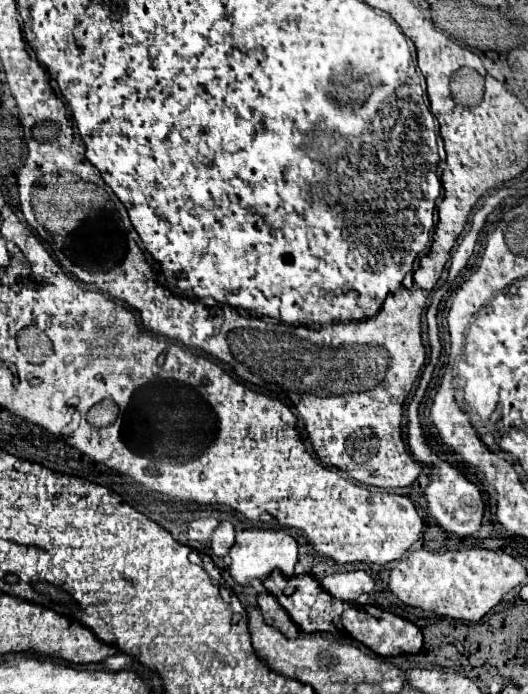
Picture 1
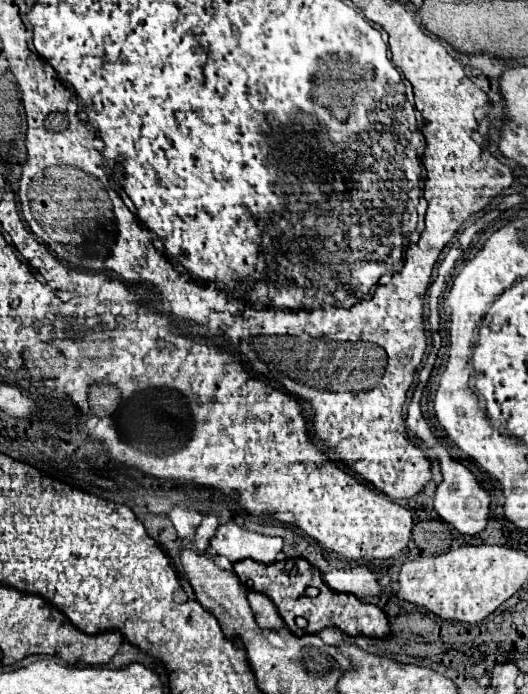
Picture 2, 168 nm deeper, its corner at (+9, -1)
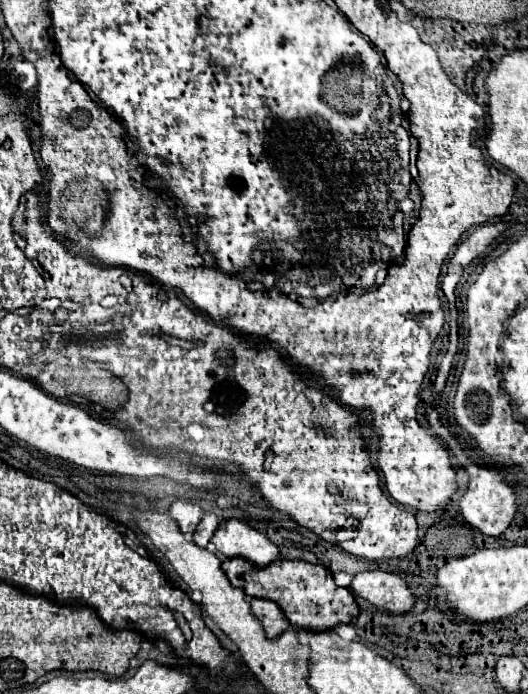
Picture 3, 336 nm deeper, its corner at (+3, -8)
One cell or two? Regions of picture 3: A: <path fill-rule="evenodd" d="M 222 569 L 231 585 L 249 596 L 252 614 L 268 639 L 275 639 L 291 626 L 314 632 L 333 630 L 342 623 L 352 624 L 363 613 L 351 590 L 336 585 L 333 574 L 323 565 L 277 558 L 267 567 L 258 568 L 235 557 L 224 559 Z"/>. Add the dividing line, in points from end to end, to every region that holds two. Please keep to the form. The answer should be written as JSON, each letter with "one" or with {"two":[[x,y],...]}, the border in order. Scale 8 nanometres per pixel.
{"A":{"two":[[250,599],[252,597],[261,597],[272,600],[291,625]]}}

